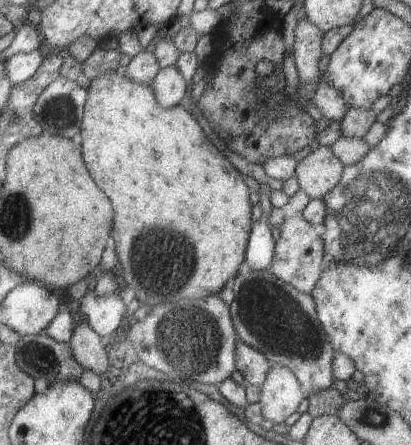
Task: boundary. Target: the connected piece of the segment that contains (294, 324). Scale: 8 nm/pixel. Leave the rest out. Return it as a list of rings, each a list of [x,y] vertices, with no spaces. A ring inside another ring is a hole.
[[[243,260],[239,266],[239,272],[233,280],[235,298],[229,305],[233,326],[239,338],[253,346],[263,354],[277,354],[277,366],[285,366],[297,375],[305,395],[315,394],[334,388],[336,380],[333,374],[333,358],[335,350],[327,333],[323,331],[323,325],[318,318],[315,300],[308,294],[302,293],[291,284],[277,278],[270,269],[251,270],[249,262]]]

